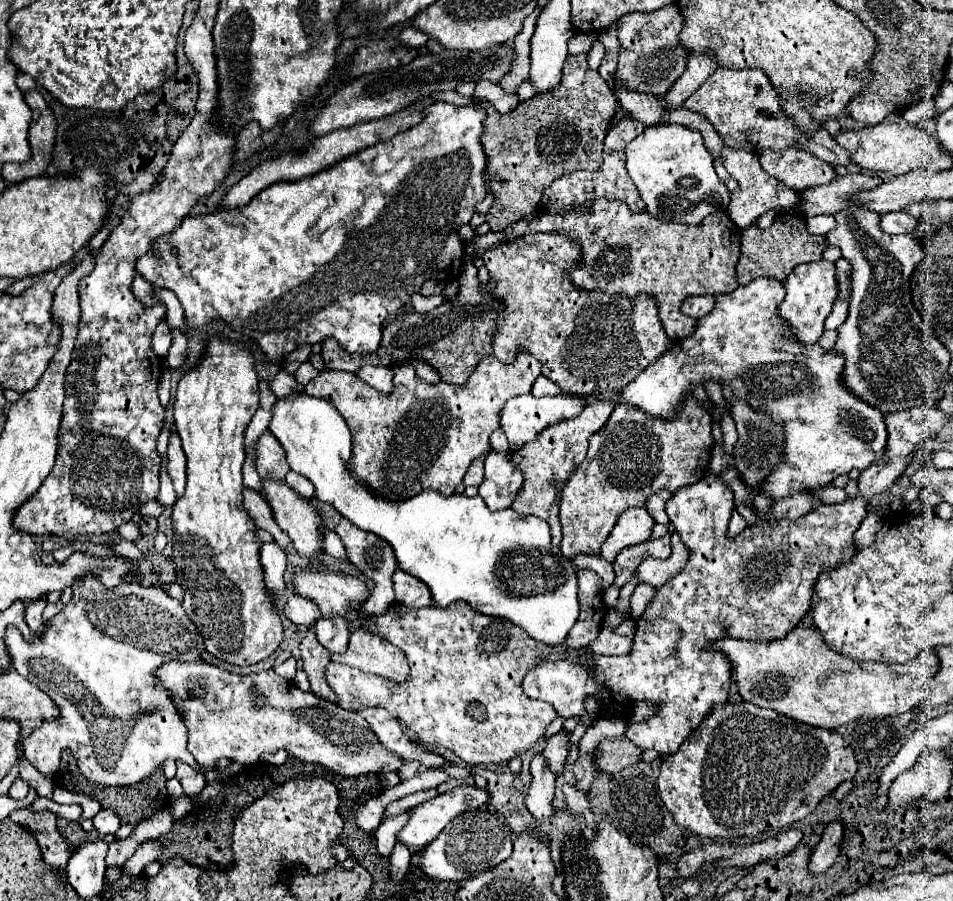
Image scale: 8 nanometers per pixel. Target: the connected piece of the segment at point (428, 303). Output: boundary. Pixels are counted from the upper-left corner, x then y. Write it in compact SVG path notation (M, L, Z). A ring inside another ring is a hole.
M419 292L411 294L411 304L413 304L413 308L415 308L417 312L433 310L433 308L437 308L443 300L445 300L443 296L423 296L423 294L419 294Z

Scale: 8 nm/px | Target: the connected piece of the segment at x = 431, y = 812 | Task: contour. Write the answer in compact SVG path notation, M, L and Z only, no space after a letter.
M457 786L457 788L453 788L453 790L447 790L447 792L439 794L439 796L435 796L433 800L427 800L427 802L423 802L423 804L419 804L419 806L415 806L415 808L411 810L409 822L407 822L405 828L399 832L399 840L401 840L403 844L407 844L407 848L409 848L411 852L415 852L417 848L423 848L423 846L427 846L431 840L435 840L435 838L439 836L439 832L441 832L453 818L461 816L461 814L467 812L467 810L477 810L477 808L483 806L487 800L489 800L487 792L485 792L485 790L479 790L479 788L475 786Z

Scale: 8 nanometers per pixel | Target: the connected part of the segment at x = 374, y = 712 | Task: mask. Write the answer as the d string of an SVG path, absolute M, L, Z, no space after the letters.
M371 708L371 710L361 710L359 712L367 722L369 726L373 728L375 736L379 738L379 744L383 748L387 748L389 752L393 752L395 756L399 756L403 762L413 762L417 760L419 764L423 764L425 768L443 768L443 766L449 766L451 762L441 756L441 754L435 754L435 752L429 752L429 750L423 750L421 746L417 746L415 742L409 740L409 736L401 730L399 722L387 714L385 708Z

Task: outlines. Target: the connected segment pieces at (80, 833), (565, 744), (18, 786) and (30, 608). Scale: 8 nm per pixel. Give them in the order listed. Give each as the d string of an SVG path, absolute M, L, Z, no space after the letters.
M59 818L57 820L57 828L59 832L63 834L63 838L69 842L69 844L81 844L81 842L87 842L87 840L99 840L103 838L105 842L113 842L115 836L99 836L97 830L93 832L85 832L77 822L71 822L71 820L65 820L65 818Z
M561 730L555 736L547 738L547 746L543 750L543 756L547 758L547 768L559 776L563 772L565 758L569 756L569 732Z
M18 777L10 786L8 795L11 796L13 800L21 800L21 798L25 798L25 796L27 796L27 792L29 792L27 782L23 782L23 780Z
M43 598L41 600L33 600L33 602L27 604L27 608L25 608L25 622L29 624L31 632L41 632L43 630L41 612L43 612L45 604L47 604L47 600L43 600Z

